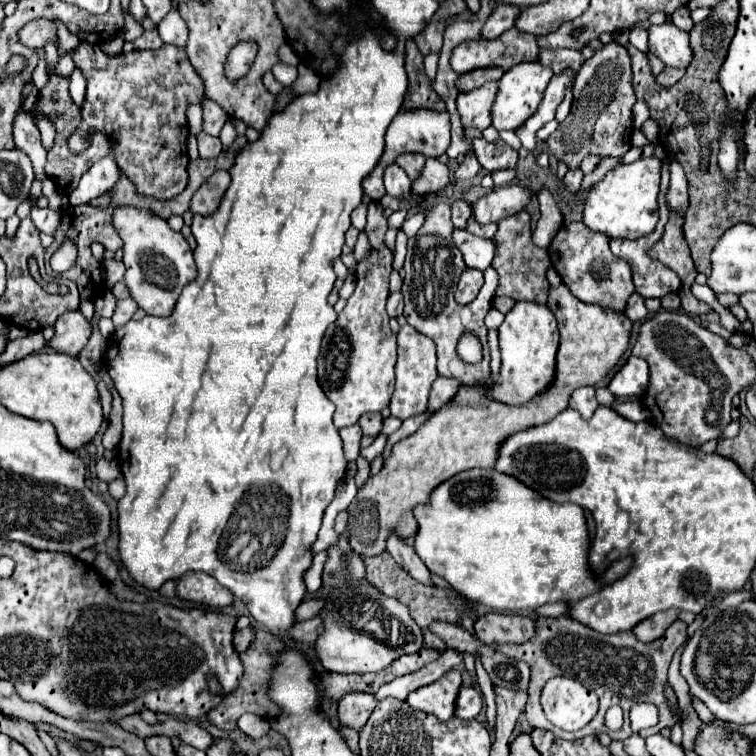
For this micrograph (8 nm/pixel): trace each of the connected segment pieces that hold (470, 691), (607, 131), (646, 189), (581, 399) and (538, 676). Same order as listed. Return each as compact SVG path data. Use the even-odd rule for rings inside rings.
M461 686L457 696L457 710L455 716L463 720L473 720L483 708L483 696L473 686Z
M617 42L605 44L601 50L595 50L595 54L589 60L583 62L573 82L573 110L563 122L559 122L557 130L545 142L549 152L559 162L565 162L569 170L579 168L581 160L589 154L621 158L621 154L625 154L631 148L631 108L635 104L631 80L633 74L629 52Z
M641 158L633 164L621 164L617 170L609 170L603 180L593 184L583 204L583 222L609 238L639 238L653 232L659 220L659 180L661 180L661 160Z
M585 386L581 390L575 390L573 398L569 398L569 408L577 410L581 414L581 418L591 418L595 408L597 408L595 388L593 386Z
M549 618L549 632L547 630L541 632L541 628L537 628L537 634L525 644L491 644L491 648L509 656L509 658L523 660L531 666L533 688L529 692L529 700L527 700L527 706L525 706L527 722L531 724L531 728L551 730L555 736L565 738L565 740L577 740L577 738L593 734L595 730L609 732L609 736L613 740L625 740L633 734L633 730L629 726L629 710L631 710L633 704L649 702L649 704L655 704L657 710L659 710L659 724L653 726L653 728L639 730L639 736L643 736L643 738L657 734L661 728L671 728L673 724L683 724L683 710L679 708L679 704L675 704L675 708L671 710L669 700L665 696L665 686L667 686L669 662L671 662L673 654L677 652L677 648L687 642L687 638L689 638L687 624L681 622L681 620L675 620L665 630L665 634L661 638L657 638L655 642L643 644L629 630L621 632L621 634L597 634L595 630L589 630L589 626L585 626L585 624L581 624L573 618ZM551 676L565 676L565 678L583 682L587 688L591 688L599 696L599 702L601 702L599 714L593 718L593 722L583 726L579 732L565 732L565 730L553 726L545 718L539 696L541 696L545 682ZM615 704L619 704L623 708L625 724L623 724L621 730L611 732L605 726L605 712Z

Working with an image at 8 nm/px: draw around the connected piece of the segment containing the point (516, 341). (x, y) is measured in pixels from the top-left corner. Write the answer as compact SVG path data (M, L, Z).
M515 302L515 306L507 312L503 326L499 328L501 372L495 378L493 388L489 390L489 398L507 404L523 404L535 394L543 392L545 386L549 386L549 382L553 380L557 346L559 328L553 312L545 304Z

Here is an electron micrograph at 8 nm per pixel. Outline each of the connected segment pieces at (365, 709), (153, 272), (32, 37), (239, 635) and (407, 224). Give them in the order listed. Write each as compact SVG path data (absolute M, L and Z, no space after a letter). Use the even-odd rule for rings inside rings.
M345 694L339 702L339 722L359 730L375 706L377 698L373 698L373 694Z
M117 206L113 210L113 226L119 232L123 240L123 264L127 268L125 282L129 286L131 298L151 316L169 316L183 286L189 284L197 276L197 268L193 262L193 252L181 232L175 232L169 228L167 220L161 216L155 216L151 210L145 208L135 208L135 206Z
M39 18L39 20L25 24L25 28L19 30L19 36L21 36L21 42L25 46L39 48L39 46L45 46L45 42L51 38L51 32L57 32L53 22Z
M251 628L235 630L235 638L233 638L233 642L235 642L235 650L237 650L237 652L247 650L249 644L251 644L251 640L253 640L253 632L251 632Z
M417 212L417 214L409 216L409 218L403 222L401 230L403 230L407 236L415 236L415 234L417 234L417 230L421 228L421 224L423 224L423 214L421 214L421 212Z

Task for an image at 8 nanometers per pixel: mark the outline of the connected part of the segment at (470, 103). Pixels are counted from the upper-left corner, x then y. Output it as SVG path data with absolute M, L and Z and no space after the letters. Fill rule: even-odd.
M487 82L471 92L461 92L457 96L457 110L461 114L463 128L475 126L479 130L485 130L487 126L491 126L493 98L497 98L497 82Z

